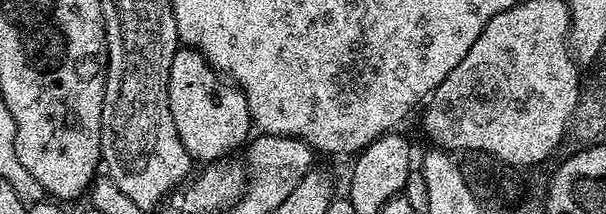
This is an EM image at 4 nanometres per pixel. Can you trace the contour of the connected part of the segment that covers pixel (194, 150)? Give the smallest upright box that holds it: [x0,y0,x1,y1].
[170,46,253,165]

